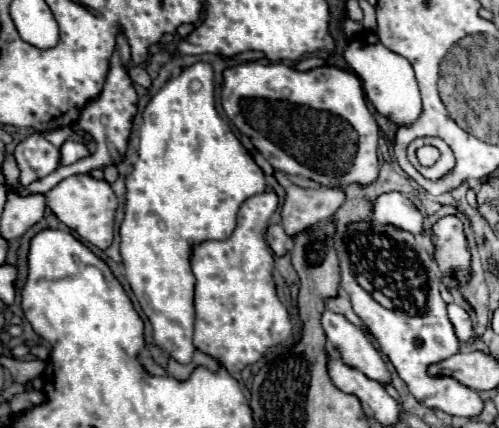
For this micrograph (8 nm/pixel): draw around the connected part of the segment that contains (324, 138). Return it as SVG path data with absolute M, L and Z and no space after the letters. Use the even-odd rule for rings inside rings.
M246 62L224 70L220 98L230 122L252 140L252 144L276 170L290 176L310 178L328 188L370 184L376 180L378 124L366 106L362 84L356 74L340 70L336 66L320 66L308 72L298 72L288 68L286 64Z

